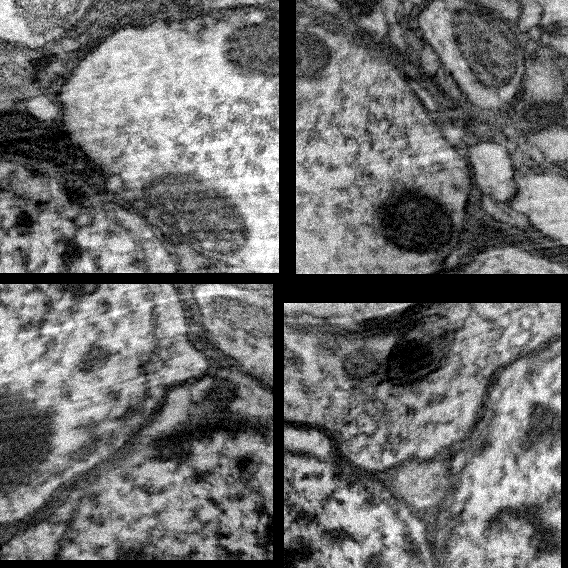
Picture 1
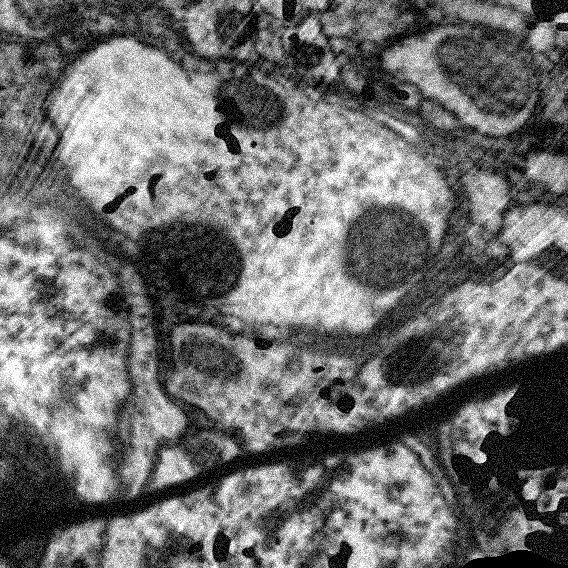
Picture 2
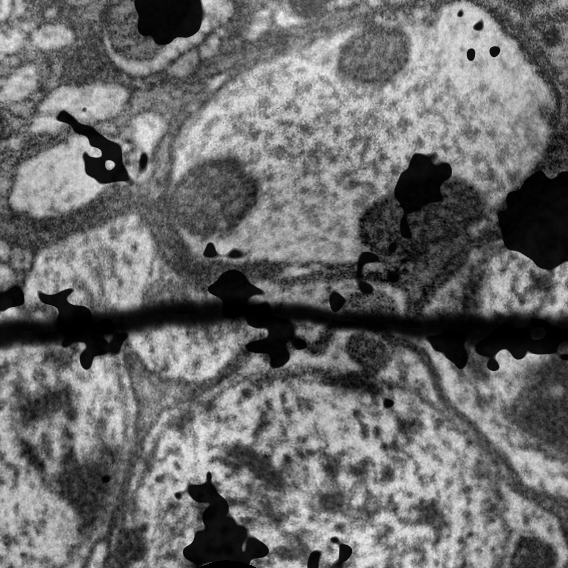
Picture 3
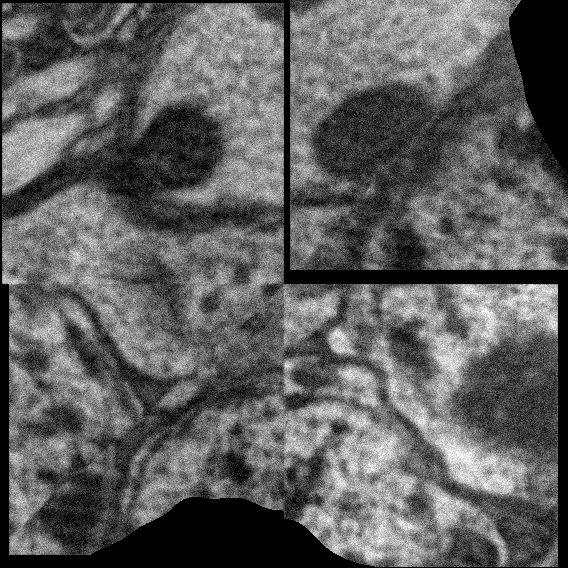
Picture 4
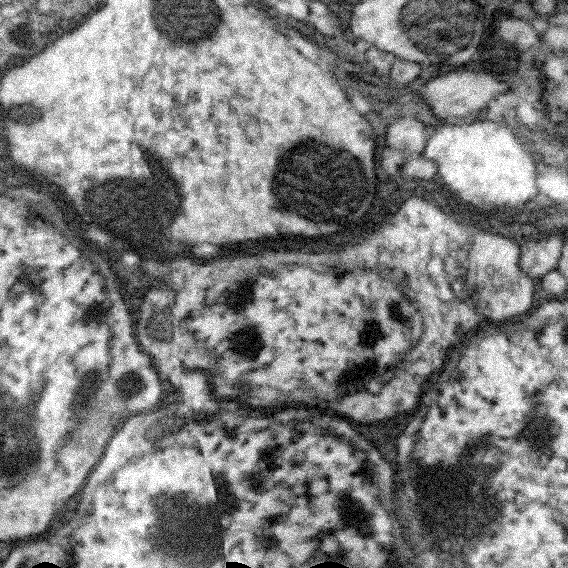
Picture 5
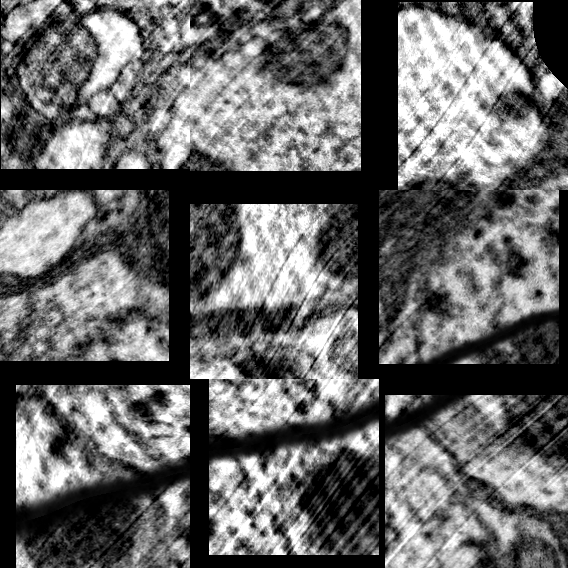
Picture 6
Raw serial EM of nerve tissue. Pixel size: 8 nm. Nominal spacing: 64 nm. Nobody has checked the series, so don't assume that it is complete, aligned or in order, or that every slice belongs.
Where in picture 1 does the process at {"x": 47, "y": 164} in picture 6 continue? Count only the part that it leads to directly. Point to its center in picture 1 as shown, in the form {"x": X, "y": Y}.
{"x": 559, "y": 145}

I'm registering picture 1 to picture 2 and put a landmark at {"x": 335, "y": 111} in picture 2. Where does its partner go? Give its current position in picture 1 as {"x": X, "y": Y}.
{"x": 375, "y": 67}

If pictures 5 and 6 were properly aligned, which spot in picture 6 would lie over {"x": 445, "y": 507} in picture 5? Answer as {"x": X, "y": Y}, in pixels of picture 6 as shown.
{"x": 93, "y": 542}

